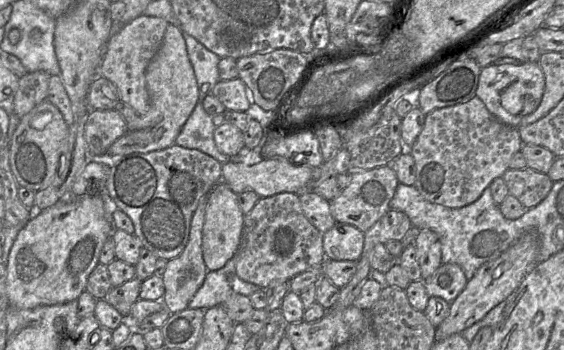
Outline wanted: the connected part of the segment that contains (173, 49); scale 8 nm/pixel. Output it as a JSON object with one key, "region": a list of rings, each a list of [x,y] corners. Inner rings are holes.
{"region":[[[172,23],[168,24],[165,34],[164,34],[162,44],[161,44],[159,50],[157,51],[157,53],[155,54],[155,56],[153,57],[153,59],[150,61],[150,63],[146,69],[145,76],[146,76],[146,87],[147,87],[149,97],[150,97],[150,109],[145,114],[137,117],[136,120],[134,120],[132,123],[127,123],[128,129],[127,129],[126,133],[123,136],[121,136],[119,139],[117,139],[109,147],[108,151],[106,152],[106,159],[100,159],[100,160],[109,160],[110,158],[123,157],[123,156],[134,154],[134,153],[149,153],[152,151],[163,150],[163,149],[168,148],[168,147],[172,146],[173,144],[175,144],[175,140],[176,140],[177,136],[179,135],[179,133],[180,133],[181,129],[183,128],[184,124],[186,123],[187,119],[193,112],[193,110],[197,104],[197,101],[198,101],[198,86],[197,86],[197,81],[196,81],[196,77],[194,74],[194,69],[193,69],[193,66],[188,57],[187,47],[186,47],[186,42],[183,37],[183,32],[179,28],[179,26],[172,24]]]}

